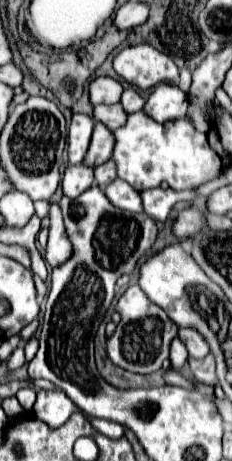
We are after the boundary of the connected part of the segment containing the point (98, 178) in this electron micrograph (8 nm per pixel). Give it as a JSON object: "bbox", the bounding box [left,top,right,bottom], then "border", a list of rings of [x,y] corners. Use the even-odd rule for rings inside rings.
{"bbox":[94,160,116,188],"border":[[[112,160],[94,168],[94,182],[96,182],[98,188],[106,188],[114,178],[116,178],[116,166],[114,166]]]}

